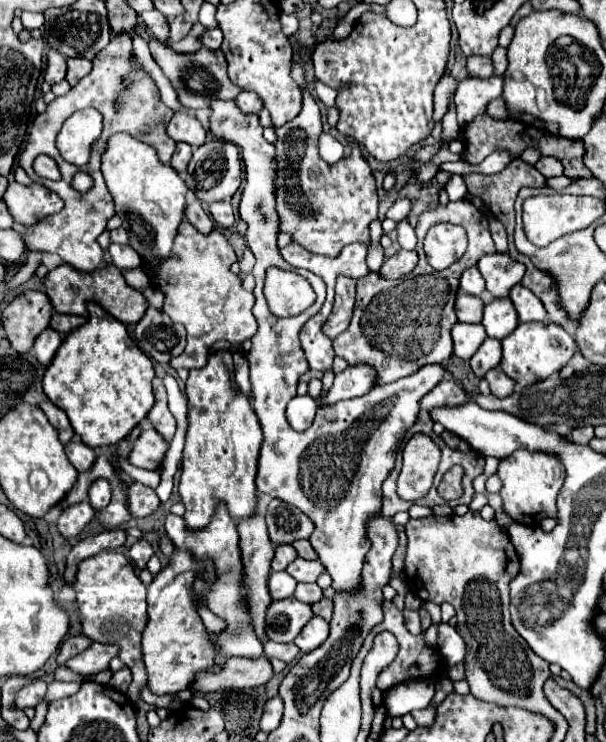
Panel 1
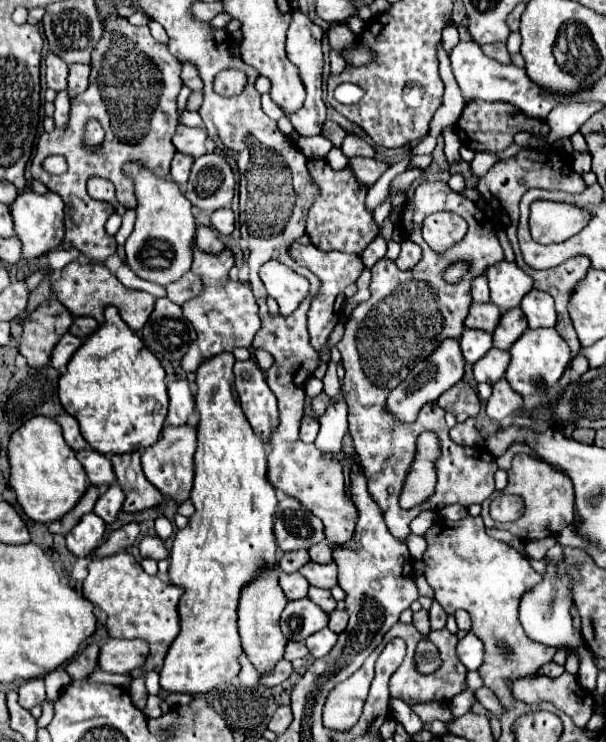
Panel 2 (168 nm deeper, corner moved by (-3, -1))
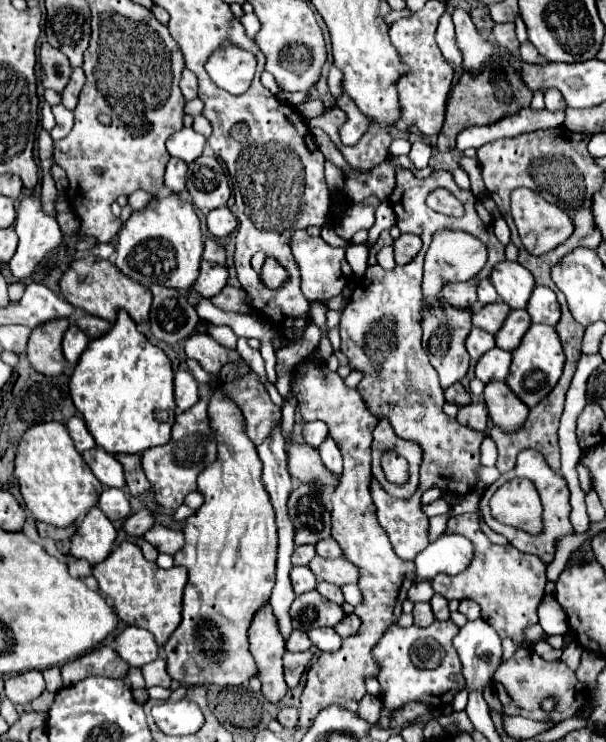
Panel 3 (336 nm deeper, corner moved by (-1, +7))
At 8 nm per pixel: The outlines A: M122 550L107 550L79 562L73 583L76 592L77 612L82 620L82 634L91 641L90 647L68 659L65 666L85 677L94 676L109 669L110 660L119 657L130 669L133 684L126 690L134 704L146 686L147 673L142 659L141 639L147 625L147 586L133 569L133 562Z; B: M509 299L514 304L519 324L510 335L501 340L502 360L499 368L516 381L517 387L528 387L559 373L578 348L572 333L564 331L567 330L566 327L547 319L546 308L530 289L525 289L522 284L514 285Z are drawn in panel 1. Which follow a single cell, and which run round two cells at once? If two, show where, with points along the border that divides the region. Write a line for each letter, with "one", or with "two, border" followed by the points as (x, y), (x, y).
A: two, border (92, 642), (114, 644), (118, 648), (117, 655)
B: two, border (546, 319), (532, 321), (519, 322)

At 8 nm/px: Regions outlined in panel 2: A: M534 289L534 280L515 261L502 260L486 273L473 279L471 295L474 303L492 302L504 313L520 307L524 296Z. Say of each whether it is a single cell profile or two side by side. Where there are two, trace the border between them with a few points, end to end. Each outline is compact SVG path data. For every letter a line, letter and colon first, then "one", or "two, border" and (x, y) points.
A: two, border (485, 275), (489, 288), (490, 300)

